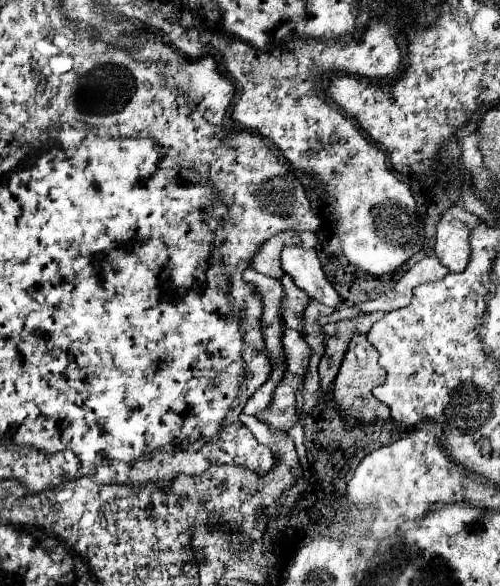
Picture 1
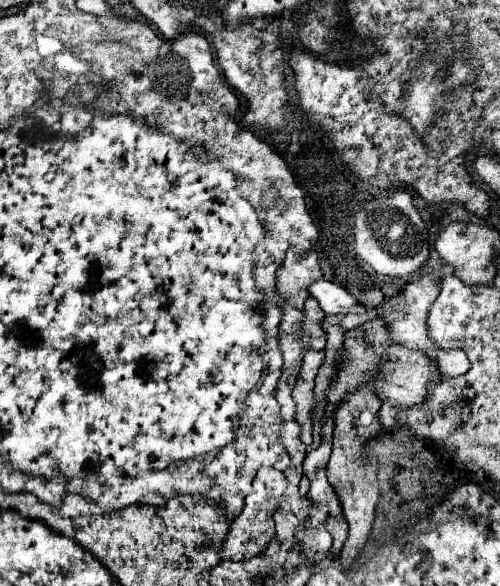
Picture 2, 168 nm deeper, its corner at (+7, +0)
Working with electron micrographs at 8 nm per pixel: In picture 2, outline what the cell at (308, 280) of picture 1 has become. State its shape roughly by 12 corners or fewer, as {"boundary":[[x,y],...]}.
{"boundary":[[318,279],[308,287],[324,313],[362,313],[342,287]]}

